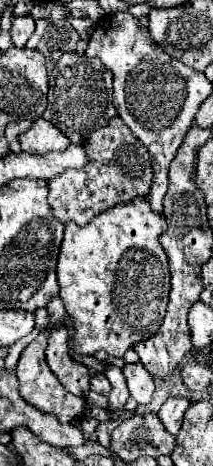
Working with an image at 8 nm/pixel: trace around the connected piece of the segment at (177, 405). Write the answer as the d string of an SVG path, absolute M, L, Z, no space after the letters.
M169 398L161 410L159 410L159 420L163 422L163 426L167 428L169 434L177 434L181 430L181 420L183 420L183 414L185 410L189 408L189 400L187 398Z

